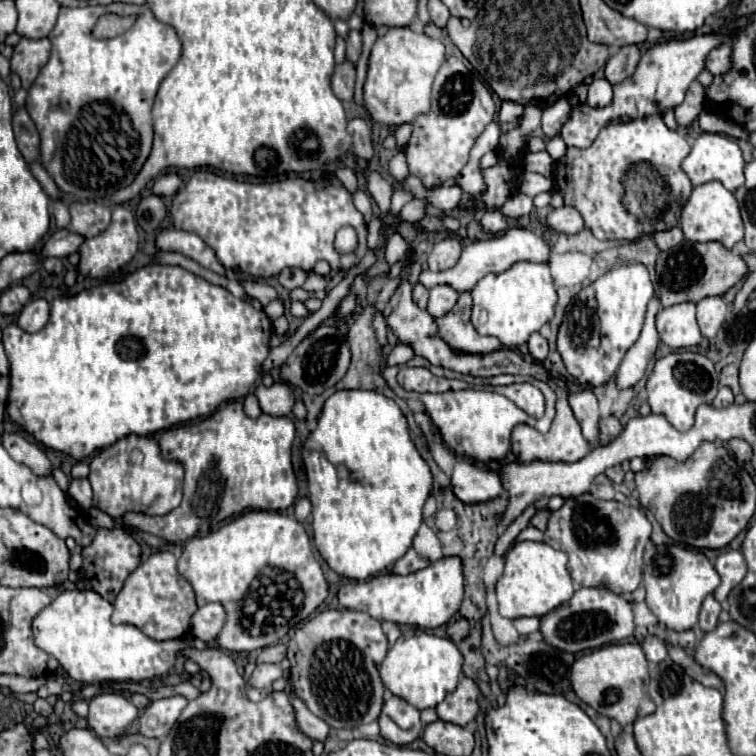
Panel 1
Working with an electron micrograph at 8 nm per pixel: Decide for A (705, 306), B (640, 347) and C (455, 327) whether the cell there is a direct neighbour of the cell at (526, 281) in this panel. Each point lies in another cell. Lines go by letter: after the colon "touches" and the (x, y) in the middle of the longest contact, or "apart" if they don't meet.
A: apart
B: apart
C: touches (474, 326)

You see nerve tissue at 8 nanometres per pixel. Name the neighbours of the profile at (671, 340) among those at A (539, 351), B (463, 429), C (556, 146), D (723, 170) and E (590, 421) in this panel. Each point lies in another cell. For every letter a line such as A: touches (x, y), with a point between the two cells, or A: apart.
A: apart
B: apart
C: apart
D: apart
E: apart

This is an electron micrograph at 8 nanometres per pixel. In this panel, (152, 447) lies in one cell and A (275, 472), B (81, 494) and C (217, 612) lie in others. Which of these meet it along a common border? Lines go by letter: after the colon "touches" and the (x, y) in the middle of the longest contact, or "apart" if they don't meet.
A: touches (181, 491)
B: touches (91, 490)
C: apart

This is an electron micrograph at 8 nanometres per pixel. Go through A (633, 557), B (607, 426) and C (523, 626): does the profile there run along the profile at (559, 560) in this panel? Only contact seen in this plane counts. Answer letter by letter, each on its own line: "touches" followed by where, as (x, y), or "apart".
A: touches (566, 562)
B: apart
C: touches (527, 616)

